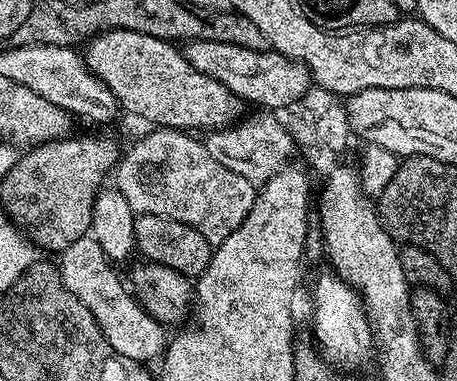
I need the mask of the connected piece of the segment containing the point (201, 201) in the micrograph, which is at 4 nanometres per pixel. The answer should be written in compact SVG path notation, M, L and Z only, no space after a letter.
M155 128L140 142L126 147L114 171L114 185L129 200L136 215L152 214L189 224L213 244L224 242L249 216L255 203L256 183L229 172L209 156L206 145L194 133Z

